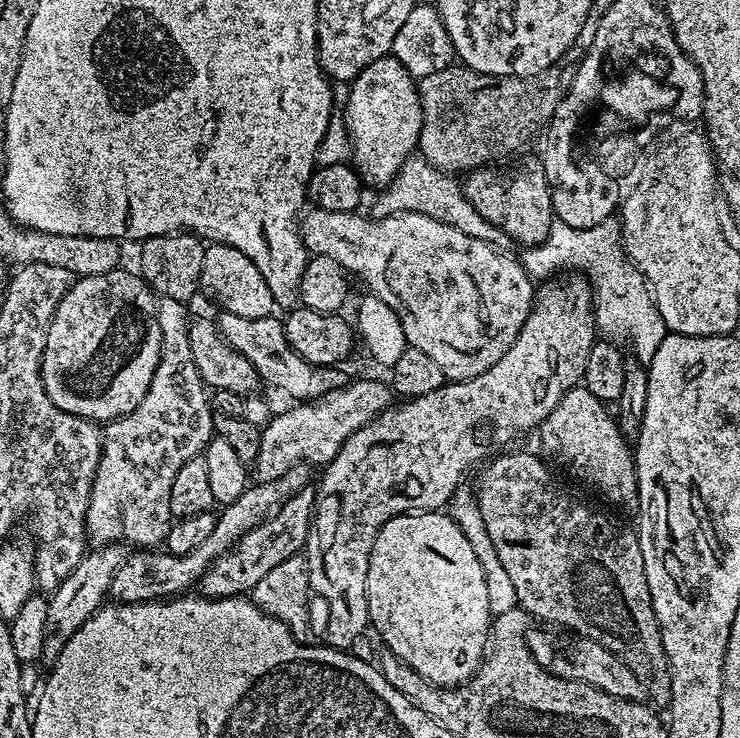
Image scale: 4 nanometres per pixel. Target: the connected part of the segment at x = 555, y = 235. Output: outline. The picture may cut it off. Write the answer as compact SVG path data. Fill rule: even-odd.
M559 222L553 223L541 244L530 244L519 253L518 259L533 281L543 282L557 274L577 270L592 285L594 300L600 304L620 304L620 316L632 335L635 355L645 361L654 358L654 350L666 334L662 314L658 310L652 289L644 279L644 273L636 269L628 258L615 223L605 222L593 228L575 228Z

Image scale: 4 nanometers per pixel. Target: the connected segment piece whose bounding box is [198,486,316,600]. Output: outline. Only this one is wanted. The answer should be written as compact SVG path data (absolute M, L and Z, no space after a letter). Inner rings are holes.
M309 486L298 490L289 500L284 501L268 519L254 526L226 554L218 557L208 569L200 575L199 595L210 600L221 600L231 596L244 596L251 593L254 586L265 574L270 574L278 562L286 562L292 556L300 556L308 543L308 531L312 521L312 512L316 508L316 490Z

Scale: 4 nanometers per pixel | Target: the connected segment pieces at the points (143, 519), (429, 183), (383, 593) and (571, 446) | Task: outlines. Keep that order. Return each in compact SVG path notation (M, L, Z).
M164 296L157 299L156 317L162 334L162 349L159 351L158 369L151 379L150 389L130 415L109 421L105 425L105 440L100 446L100 461L94 474L84 523L87 539L93 545L125 544L134 548L159 547L168 536L172 525L170 489L174 484L175 475L190 458L201 455L206 450L204 448L208 442L214 438L214 410L190 351L188 307L189 305L183 300Z
M415 152L408 156L395 178L371 204L369 215L373 219L380 219L402 212L425 214L435 221L442 222L443 225L453 226L462 234L478 238L479 241L484 241L498 250L504 250L504 240L509 238L509 235L478 214L473 204L465 198L459 181L455 180L455 177L430 166L424 155Z
M425 510L415 514L395 516L387 520L368 556L368 623L379 643L398 659L406 662L422 678L442 688L466 684L480 669L484 649L488 647L488 629L494 607L488 601L488 580L480 565L477 545L468 541L468 535L451 515L440 510Z
M571 388L540 424L539 451L557 469L565 468L574 479L589 484L602 499L609 500L614 507L635 509L640 503L636 458L629 441L620 430L617 417L613 413L611 416L608 408L609 405L594 398L588 388Z

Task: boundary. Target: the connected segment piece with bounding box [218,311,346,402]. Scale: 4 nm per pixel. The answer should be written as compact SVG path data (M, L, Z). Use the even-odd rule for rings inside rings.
M221 311L218 316L218 331L220 336L231 348L238 350L254 366L261 381L272 388L281 388L288 396L293 396L296 402L311 402L319 400L327 392L344 387L346 377L336 366L317 366L306 362L306 358L298 355L289 346L284 336L284 321L275 315L266 318L238 318L238 314Z

